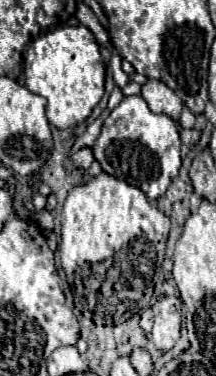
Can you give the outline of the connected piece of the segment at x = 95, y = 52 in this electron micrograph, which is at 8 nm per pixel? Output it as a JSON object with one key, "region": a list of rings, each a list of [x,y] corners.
{"region":[[[53,27],[31,41],[23,53],[25,85],[31,93],[47,99],[47,119],[57,129],[69,129],[85,121],[105,93],[105,63],[97,39],[83,27]]]}

